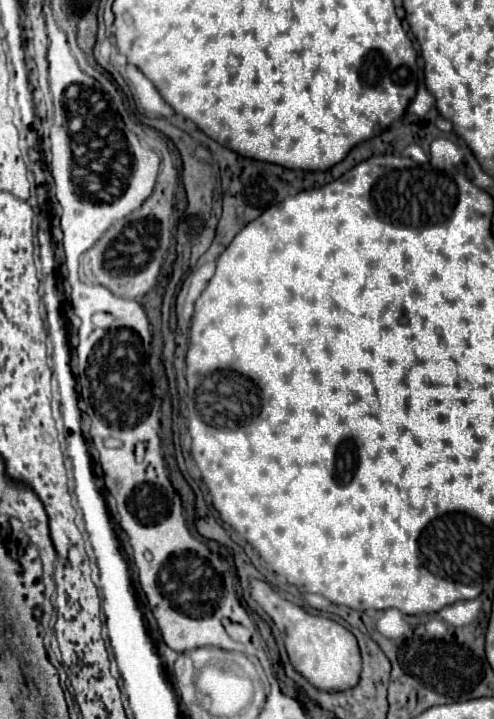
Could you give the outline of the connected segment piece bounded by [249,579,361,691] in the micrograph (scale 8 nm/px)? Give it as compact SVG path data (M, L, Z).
M251 579L249 589L251 589L251 597L257 601L257 605L275 621L277 629L281 631L289 659L303 677L307 677L315 687L323 687L325 691L335 691L335 687L347 689L359 681L361 655L359 655L357 639L353 637L351 631L347 631L343 625L339 625L327 617L317 617L317 615L305 613L295 603L283 599L265 581Z

